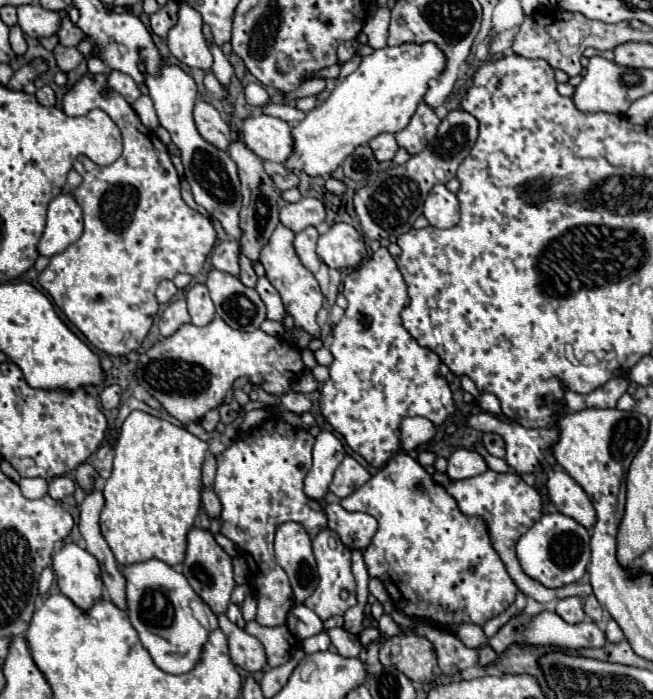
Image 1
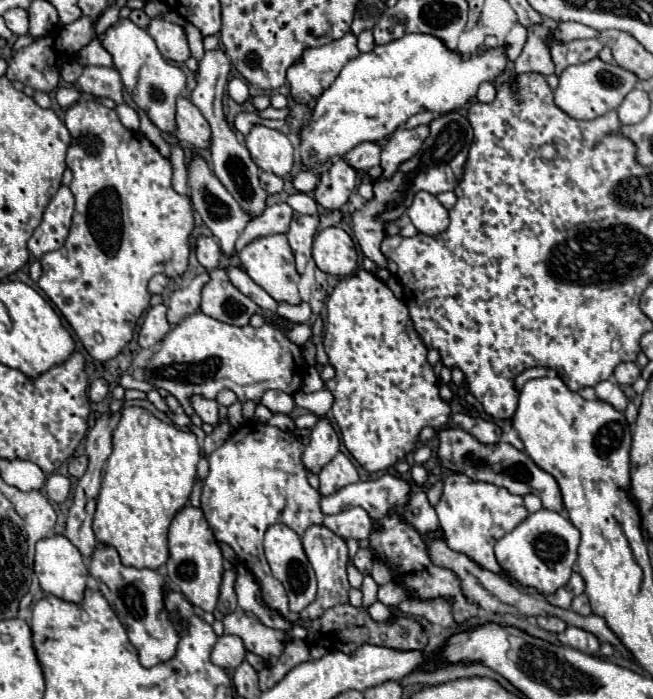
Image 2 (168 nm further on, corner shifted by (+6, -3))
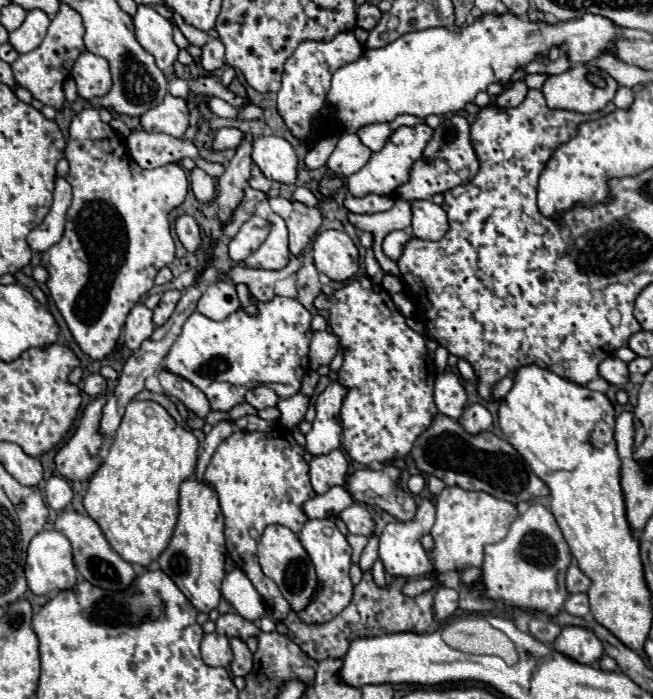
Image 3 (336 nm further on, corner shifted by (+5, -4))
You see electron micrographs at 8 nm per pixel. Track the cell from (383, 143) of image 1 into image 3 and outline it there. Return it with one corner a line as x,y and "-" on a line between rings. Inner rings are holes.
344,133
344,135
340,135
336,149
328,157
326,167
336,177
340,177
340,175
348,177
348,175
356,173
362,165
366,165
370,155
372,155
372,151
366,145
362,145
362,141
354,133

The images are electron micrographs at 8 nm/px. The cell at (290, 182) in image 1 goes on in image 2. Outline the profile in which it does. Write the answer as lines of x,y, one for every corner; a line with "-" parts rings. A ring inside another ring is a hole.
261,172
261,184
269,194
277,194
283,190
283,178
275,176
271,172

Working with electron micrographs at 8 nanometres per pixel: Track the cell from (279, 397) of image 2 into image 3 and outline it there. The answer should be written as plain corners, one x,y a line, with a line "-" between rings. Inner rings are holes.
260,385
246,393
246,403
250,403
256,409
266,409
266,407
274,407
278,403
278,395
272,389

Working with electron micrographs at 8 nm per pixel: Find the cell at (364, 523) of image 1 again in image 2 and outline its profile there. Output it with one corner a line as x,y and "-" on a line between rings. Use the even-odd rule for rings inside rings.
349,508
335,516
325,516
323,524
343,540
369,538
373,528
371,518
363,508

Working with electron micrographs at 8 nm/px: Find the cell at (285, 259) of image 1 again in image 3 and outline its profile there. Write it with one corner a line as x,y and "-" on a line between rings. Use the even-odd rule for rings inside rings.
270,213
268,223
270,223
270,235
250,257
246,257
244,261
246,267
282,269
288,265
290,251
288,251
288,229
284,225
284,219
276,213

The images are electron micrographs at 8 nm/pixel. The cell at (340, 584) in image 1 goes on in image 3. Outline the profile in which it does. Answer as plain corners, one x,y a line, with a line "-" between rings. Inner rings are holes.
318,519
318,521
306,521
302,531
298,533
298,539
300,543
304,545
304,549
308,551
314,567
316,567
316,573
318,573
318,581
322,583
322,589
316,597
316,601
312,601
306,609
302,609
298,613
298,617
312,625
312,623
324,623
324,621
330,621
332,617
336,617
336,613
340,613
348,601
352,599
352,583
350,583
350,577
348,577
348,569
350,569
350,555
352,555
352,547
348,545
346,537
338,531
336,523
332,519

